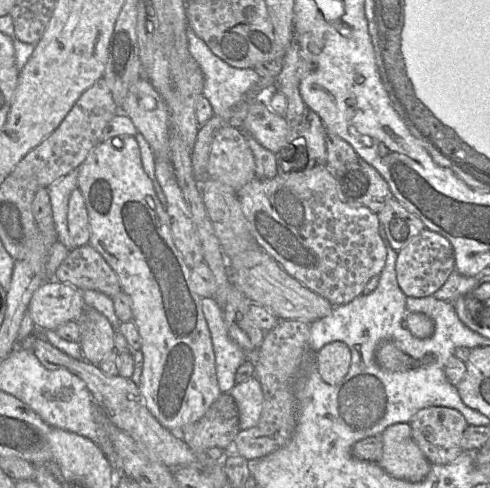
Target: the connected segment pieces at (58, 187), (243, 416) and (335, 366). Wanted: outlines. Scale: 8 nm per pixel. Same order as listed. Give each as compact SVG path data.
M76 168L47 187L58 242L69 250L75 246L73 246L68 230L68 204L72 191L78 189L78 173L79 169Z
M251 376L236 383L229 394L238 408L240 430L254 427L260 419L263 406L263 391L257 377Z
M332 342L315 354L315 366L323 381L337 385L347 375L351 364L351 351L343 342Z

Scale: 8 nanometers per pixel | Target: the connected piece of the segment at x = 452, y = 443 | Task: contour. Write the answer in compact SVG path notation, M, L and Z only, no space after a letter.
M441 406L423 408L410 426L415 443L431 464L451 463L463 453L461 439L468 423L459 411Z

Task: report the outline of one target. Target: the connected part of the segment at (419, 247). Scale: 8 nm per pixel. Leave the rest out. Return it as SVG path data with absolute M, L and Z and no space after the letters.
M424 229L399 251L396 261L396 276L401 290L407 297L432 296L448 280L455 270L454 250L443 235Z

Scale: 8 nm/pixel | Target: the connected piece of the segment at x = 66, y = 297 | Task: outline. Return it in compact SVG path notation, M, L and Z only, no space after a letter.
M56 279L45 281L34 292L27 310L36 328L39 330L55 330L65 322L76 320L86 307L81 291Z

